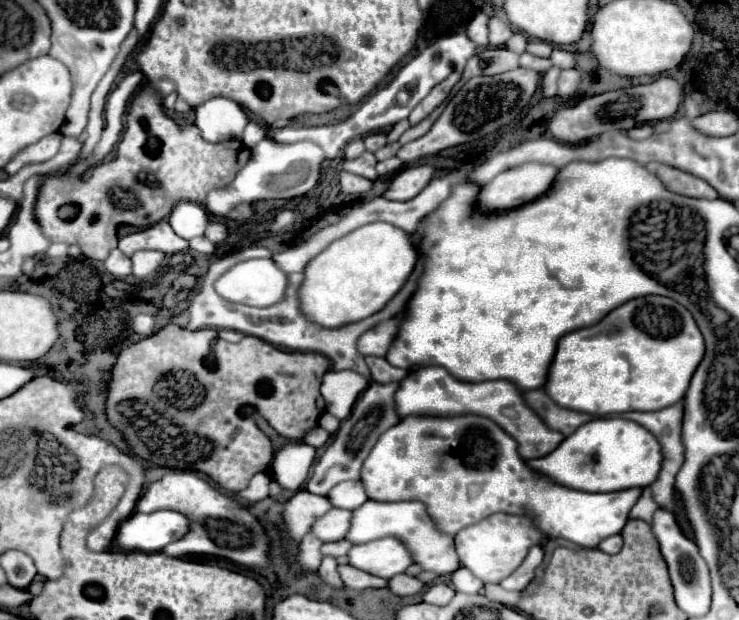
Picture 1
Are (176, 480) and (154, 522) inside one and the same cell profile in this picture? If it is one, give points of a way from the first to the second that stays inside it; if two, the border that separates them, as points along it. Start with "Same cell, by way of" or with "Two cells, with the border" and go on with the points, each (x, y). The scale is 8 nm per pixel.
Two cells, with the border (135, 511), (149, 514), (155, 511), (170, 509), (171, 511), (183, 512), (189, 517), (190, 531), (182, 539), (167, 545), (162, 552)

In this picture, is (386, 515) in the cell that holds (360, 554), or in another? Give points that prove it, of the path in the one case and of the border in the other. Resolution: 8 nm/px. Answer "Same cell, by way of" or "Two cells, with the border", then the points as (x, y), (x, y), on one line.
Two cells, with the border (354, 544), (368, 543), (369, 541), (375, 541), (375, 539), (384, 539), (386, 536), (396, 536), (397, 539), (403, 541)

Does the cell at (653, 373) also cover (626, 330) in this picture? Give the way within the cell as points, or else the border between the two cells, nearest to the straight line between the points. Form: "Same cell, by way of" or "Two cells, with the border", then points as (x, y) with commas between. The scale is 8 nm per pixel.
Same cell, by way of (634, 355)

